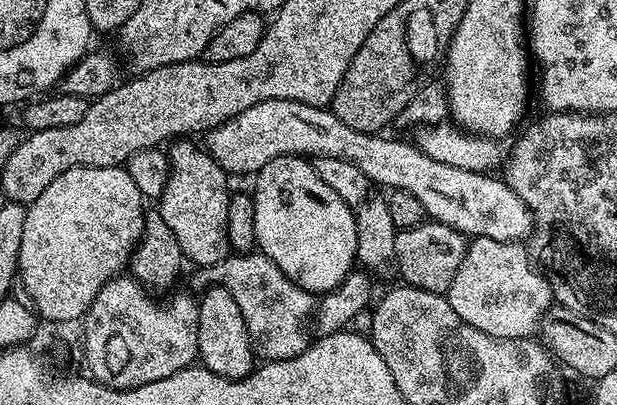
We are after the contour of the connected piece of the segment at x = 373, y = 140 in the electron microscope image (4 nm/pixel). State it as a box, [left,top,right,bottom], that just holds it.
[204,100,534,242]

